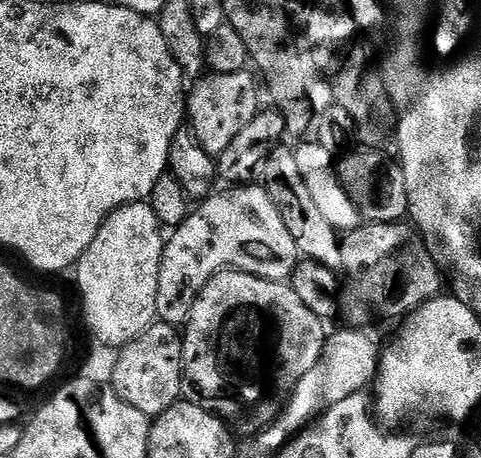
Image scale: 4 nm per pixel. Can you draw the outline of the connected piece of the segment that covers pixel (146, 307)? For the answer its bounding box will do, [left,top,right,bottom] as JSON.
[77,201,164,350]

